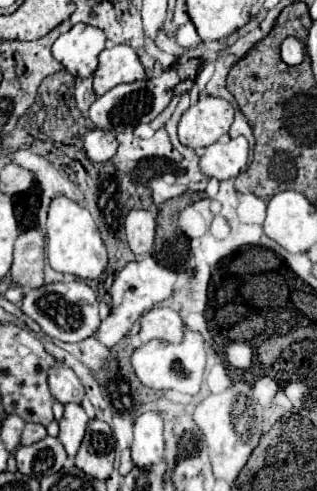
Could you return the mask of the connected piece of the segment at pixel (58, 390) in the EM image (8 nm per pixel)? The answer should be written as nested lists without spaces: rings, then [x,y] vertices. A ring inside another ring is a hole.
[[[55,362],[55,366],[49,368],[49,388],[51,388],[51,394],[61,404],[81,402],[83,394],[85,394],[85,390],[83,390],[79,378],[75,376],[75,372],[61,362]]]

